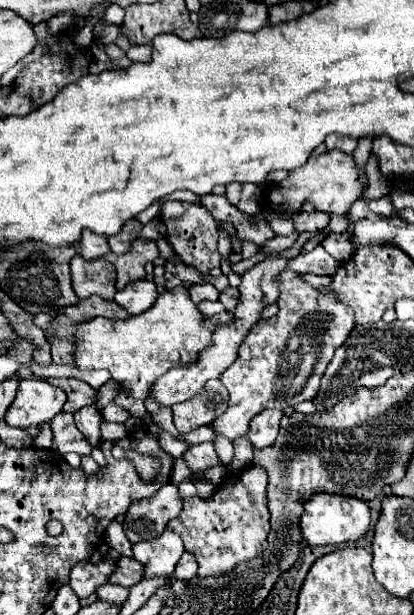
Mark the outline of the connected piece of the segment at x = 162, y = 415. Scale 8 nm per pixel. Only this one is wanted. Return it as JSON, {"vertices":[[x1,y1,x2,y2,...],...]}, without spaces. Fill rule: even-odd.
{"vertices":[[146,398,146,400,144,400,144,405,150,412,152,421,155,424,158,424,160,428,171,433,172,436,181,435,174,426,171,408,160,406,160,404,158,404,154,398,150,398,150,401,149,398]]}

